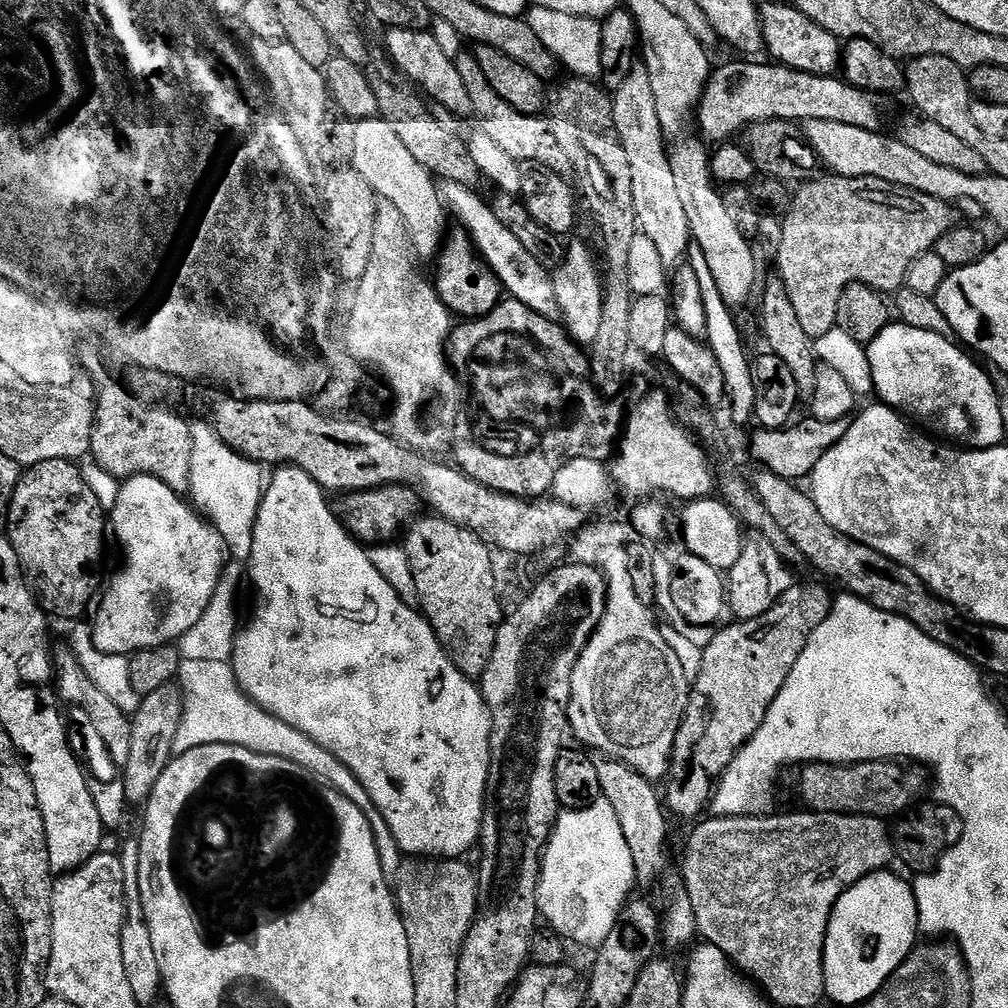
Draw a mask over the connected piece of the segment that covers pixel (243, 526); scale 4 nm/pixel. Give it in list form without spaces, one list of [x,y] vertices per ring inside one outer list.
[[[193,439],[189,493],[193,503],[205,514],[209,523],[222,534],[229,555],[245,563],[251,557],[257,510],[263,496],[263,469],[255,460],[249,460],[234,451],[225,440],[211,439]]]

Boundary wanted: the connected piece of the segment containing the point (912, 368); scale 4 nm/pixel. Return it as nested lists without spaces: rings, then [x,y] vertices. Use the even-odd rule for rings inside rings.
[[[894,322],[886,326],[886,330],[882,330],[882,334],[878,334],[866,347],[868,361],[872,367],[875,395],[889,408],[911,418],[917,425],[925,424],[920,426],[929,433],[945,441],[955,442],[968,450],[998,448],[1005,443],[1006,430],[1002,426],[1000,399],[996,387],[992,385],[991,375],[987,371],[984,373],[985,365],[975,364],[971,360],[973,357],[955,339],[930,330],[918,330],[909,324]]]

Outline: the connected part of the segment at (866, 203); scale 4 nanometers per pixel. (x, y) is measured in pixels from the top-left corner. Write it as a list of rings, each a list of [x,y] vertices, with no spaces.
[[[824,174],[819,178],[813,178],[799,185],[795,189],[792,205],[788,207],[783,217],[784,229],[780,232],[780,245],[776,248],[776,268],[781,282],[786,286],[786,294],[790,294],[790,302],[794,302],[794,311],[798,314],[798,323],[806,334],[813,338],[826,334],[830,329],[836,327],[836,315],[838,314],[838,302],[842,294],[851,284],[865,284],[871,288],[877,288],[879,292],[895,293],[897,288],[905,287],[904,275],[908,268],[923,252],[931,252],[936,243],[944,234],[958,224],[958,212],[949,201],[930,198],[930,194],[922,194],[918,190],[910,190],[902,186],[894,186],[890,182],[882,182],[878,178],[850,178],[849,176],[837,176],[835,174]]]

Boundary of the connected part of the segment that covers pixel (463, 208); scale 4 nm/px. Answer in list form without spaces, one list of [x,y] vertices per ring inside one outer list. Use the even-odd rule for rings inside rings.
[[[441,180],[438,184],[440,190],[440,201],[444,203],[445,209],[453,217],[461,220],[463,227],[467,229],[472,237],[472,243],[478,249],[483,263],[500,280],[500,287],[509,297],[518,299],[519,302],[530,306],[531,310],[538,314],[556,318],[561,315],[558,302],[555,300],[554,286],[550,279],[549,269],[502,222],[498,222],[498,214],[494,214],[491,203],[479,196],[479,191],[462,186],[458,182]]]

